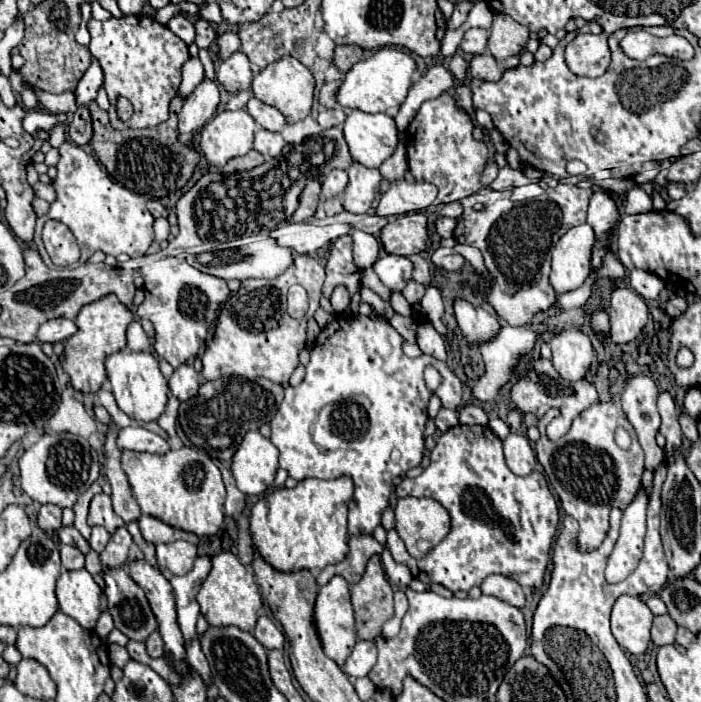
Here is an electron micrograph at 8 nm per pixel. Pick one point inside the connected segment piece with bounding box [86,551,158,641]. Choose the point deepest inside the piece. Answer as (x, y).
(127, 604)

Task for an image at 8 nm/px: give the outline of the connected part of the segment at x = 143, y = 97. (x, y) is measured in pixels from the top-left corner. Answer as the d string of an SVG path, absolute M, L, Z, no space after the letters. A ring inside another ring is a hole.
M144 13L110 17L106 21L90 19L88 31L92 37L88 49L104 71L104 89L106 89L110 100L110 108L108 109L110 125L114 129L140 129L140 127L156 127L162 121L166 121L168 119L168 105L174 99L174 95L178 93L178 85L182 81L182 67L190 59L188 45L182 43L182 39L178 39L178 35L174 35L166 25L158 23L152 15L144 15ZM118 95L126 97L134 107L134 115L130 121L120 121L117 116L116 101Z

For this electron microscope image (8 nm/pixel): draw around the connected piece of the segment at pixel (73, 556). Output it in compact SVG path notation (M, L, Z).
M60 545L60 557L62 557L62 565L68 571L74 571L74 569L82 569L84 567L84 553L78 547Z

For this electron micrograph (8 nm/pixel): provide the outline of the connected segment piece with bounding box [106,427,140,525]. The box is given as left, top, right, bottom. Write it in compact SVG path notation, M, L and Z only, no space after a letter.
M110 427L108 435L106 435L106 457L108 457L108 471L106 477L112 485L112 507L116 511L116 515L120 515L124 519L124 523L128 525L130 521L138 521L140 519L140 507L136 503L136 499L132 497L128 479L120 467L120 449L116 447L116 427Z

